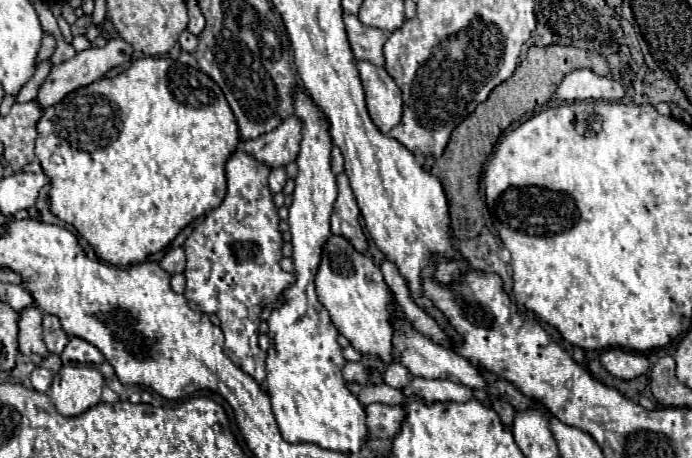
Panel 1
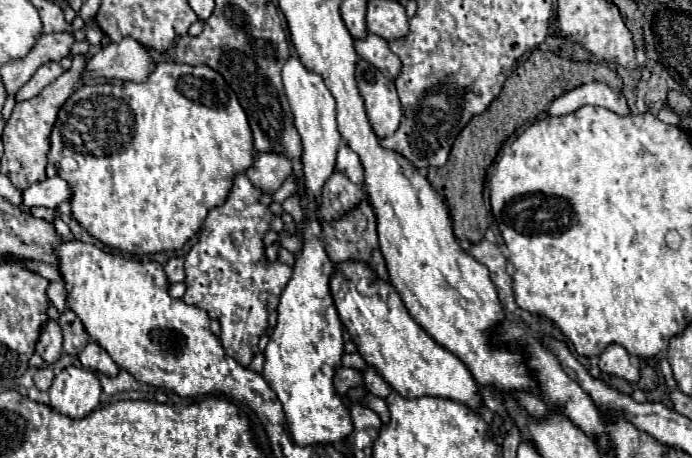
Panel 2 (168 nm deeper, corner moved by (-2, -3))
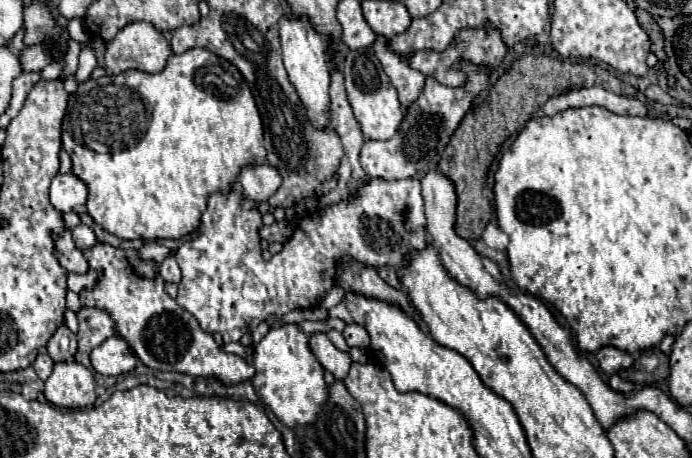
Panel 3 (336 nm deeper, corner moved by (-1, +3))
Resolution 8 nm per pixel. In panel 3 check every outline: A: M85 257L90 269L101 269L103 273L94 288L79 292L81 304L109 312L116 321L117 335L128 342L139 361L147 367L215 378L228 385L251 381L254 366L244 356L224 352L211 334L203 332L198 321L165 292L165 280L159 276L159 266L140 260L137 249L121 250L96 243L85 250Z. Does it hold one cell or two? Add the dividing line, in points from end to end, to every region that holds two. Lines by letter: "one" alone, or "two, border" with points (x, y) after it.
A: one

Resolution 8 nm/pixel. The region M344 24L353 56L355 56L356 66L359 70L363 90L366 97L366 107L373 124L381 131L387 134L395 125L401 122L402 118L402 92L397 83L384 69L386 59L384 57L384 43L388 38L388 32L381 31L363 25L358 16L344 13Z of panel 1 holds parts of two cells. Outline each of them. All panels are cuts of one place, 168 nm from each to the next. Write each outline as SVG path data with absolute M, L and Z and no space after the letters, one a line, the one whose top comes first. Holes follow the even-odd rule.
M344 13L343 19L356 62L369 61L378 67L384 66L384 43L388 38L388 32L363 25L358 16L350 13Z
M369 61L356 62L373 124L387 134L402 118L402 92L384 69Z

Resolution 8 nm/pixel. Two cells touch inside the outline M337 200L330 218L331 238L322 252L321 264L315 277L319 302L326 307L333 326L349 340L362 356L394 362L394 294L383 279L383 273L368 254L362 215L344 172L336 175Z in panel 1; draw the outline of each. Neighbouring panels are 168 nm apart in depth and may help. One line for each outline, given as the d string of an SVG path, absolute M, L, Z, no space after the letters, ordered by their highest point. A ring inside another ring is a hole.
M341 172L336 175L336 181L338 194L330 218L332 234L341 235L355 247L356 251L368 254L362 215L351 190L349 178L346 173Z
M331 234L322 252L321 264L315 277L319 302L326 307L333 326L349 340L350 345L362 356L394 362L394 294L383 279L381 269L369 254L356 251L341 237Z

